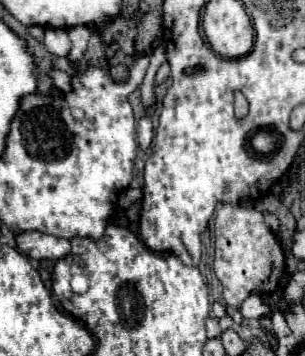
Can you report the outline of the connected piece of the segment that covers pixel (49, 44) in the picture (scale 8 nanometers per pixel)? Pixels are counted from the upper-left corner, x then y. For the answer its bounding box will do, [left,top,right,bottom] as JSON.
[44,29,72,57]

